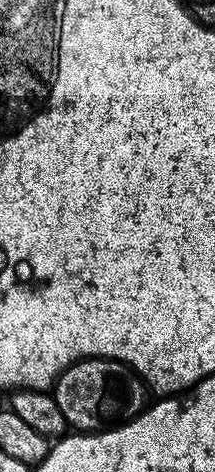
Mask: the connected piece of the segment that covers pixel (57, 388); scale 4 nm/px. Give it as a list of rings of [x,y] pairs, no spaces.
[[[116,358],[81,359],[59,377],[52,388],[56,405],[64,413],[67,424],[75,432],[104,431],[135,419],[148,406],[148,388],[133,367],[127,367]]]

